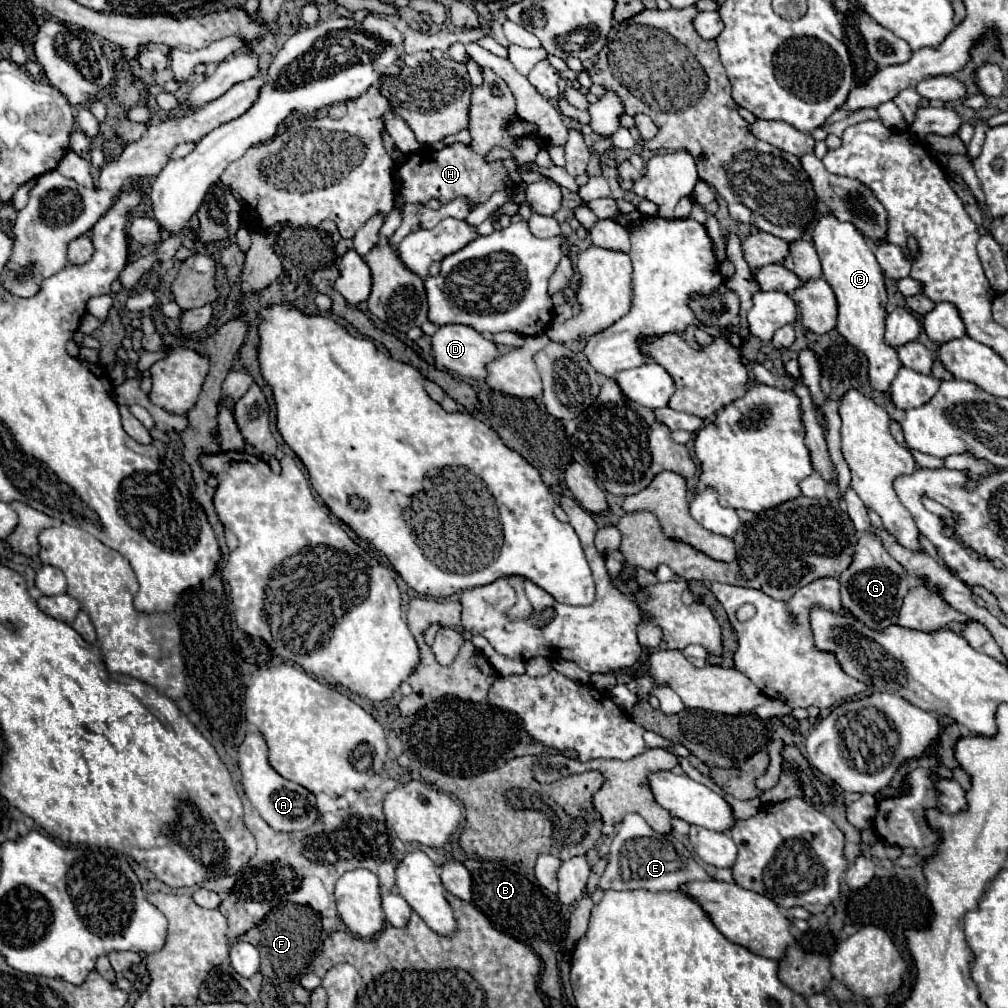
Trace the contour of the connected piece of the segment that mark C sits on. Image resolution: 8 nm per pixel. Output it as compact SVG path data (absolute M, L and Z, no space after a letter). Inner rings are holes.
M833 213L821 217L813 229L813 245L821 259L823 277L831 285L837 297L837 331L869 359L869 381L875 389L887 391L901 363L897 351L883 341L885 331L885 303L887 293L883 285L883 273L875 261L873 249L861 231L847 221L839 221Z

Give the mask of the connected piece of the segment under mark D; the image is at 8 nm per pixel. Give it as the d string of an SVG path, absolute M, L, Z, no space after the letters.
M443 325L435 331L435 335L431 337L431 355L435 359L435 367L443 369L443 371L449 371L451 375L457 375L457 377L471 377L471 379L485 379L487 373L485 373L485 365L489 361L493 361L499 351L495 347L495 343L477 333L473 327L467 327L467 325Z

